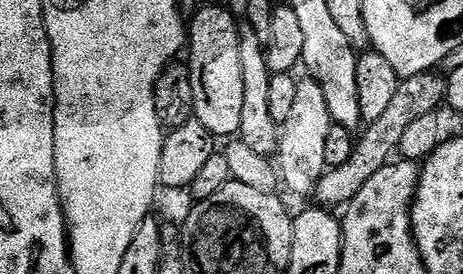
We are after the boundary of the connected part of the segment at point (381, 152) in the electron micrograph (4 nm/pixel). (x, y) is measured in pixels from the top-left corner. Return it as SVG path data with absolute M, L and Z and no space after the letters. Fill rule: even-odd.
M437 71L425 72L405 77L399 83L396 95L387 107L385 114L376 118L376 122L366 124L361 133L363 136L357 137L352 150L352 158L348 158L348 162L344 162L344 166L336 166L323 172L322 177L318 179L318 185L315 186L312 196L313 199L318 199L315 201L321 207L327 210L338 210L349 204L352 198L356 198L356 194L360 194L360 186L364 186L364 182L368 182L368 178L372 178L372 174L376 174L376 170L385 166L397 153L400 138L404 138L404 130L408 130L408 126L412 126L412 122L424 118L424 114L437 113L438 107L440 109L443 107L446 99L446 76L438 75Z

